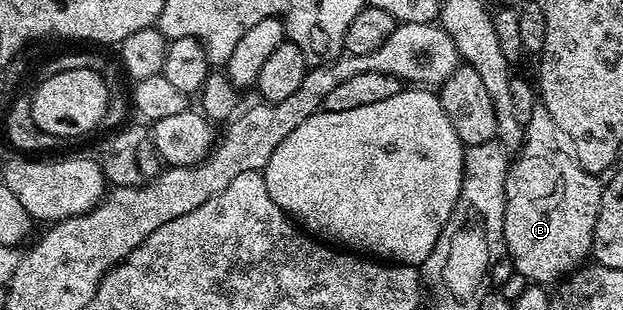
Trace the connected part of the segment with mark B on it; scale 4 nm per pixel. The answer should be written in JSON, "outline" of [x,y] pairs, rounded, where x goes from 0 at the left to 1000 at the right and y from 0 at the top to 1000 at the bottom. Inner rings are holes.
{"outline":[[[864,332],[856,352],[854,377],[843,397],[841,413],[841,465],[836,468],[828,510],[817,535],[814,571],[809,581],[809,639],[811,658],[807,665],[807,787],[811,806],[815,803],[814,819],[825,852],[827,877],[838,884],[851,913],[886,919],[899,903],[904,903],[909,890],[913,890],[918,877],[923,877],[939,842],[936,842],[949,819],[949,797],[952,777],[953,719],[958,716],[960,681],[965,661],[965,616],[968,597],[965,597],[961,574],[950,558],[944,558],[934,542],[931,519],[926,513],[926,487],[921,481],[921,461],[917,458],[915,435],[909,423],[902,419],[902,410],[896,403],[881,361],[876,358],[870,332]]]}

